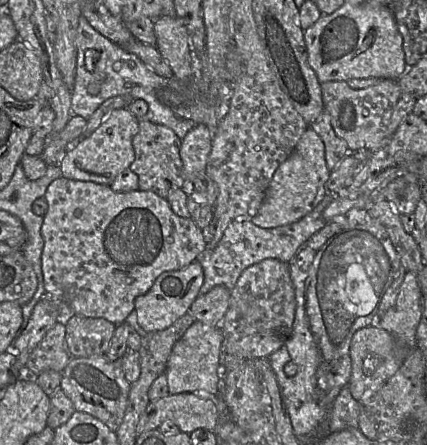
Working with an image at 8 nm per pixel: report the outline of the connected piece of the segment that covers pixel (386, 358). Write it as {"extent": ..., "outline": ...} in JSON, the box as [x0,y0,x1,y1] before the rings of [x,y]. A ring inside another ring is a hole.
{"extent":[348,326,410,402],"outline":[[[379,326],[359,329],[353,335],[350,345],[352,372],[348,387],[352,397],[361,402],[377,392],[399,370],[409,352],[410,349]]]}

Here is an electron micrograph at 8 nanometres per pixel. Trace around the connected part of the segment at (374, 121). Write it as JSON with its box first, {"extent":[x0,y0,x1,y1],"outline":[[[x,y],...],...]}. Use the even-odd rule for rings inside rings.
{"extent":[321,79,402,153],"outline":[[[379,79],[375,85],[364,89],[354,89],[347,81],[329,81],[322,83],[321,89],[324,110],[331,116],[336,135],[347,143],[349,153],[386,150],[391,139],[386,137],[386,130],[402,95],[396,79]]]}

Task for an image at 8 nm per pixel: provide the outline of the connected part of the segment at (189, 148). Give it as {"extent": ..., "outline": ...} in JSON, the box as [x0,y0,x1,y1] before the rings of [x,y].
{"extent":[180,124,213,196],"outline":[[[204,124],[192,128],[183,138],[180,157],[187,196],[192,193],[192,177],[205,171],[212,150],[213,131]]]}

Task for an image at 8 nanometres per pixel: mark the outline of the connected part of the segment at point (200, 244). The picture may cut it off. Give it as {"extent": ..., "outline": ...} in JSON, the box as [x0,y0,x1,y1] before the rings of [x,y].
{"extent":[41,176,207,325],"outline":[[[61,176],[49,184],[44,198],[48,205],[41,227],[44,294],[64,304],[65,317],[77,314],[103,318],[115,325],[126,323],[135,300],[153,286],[159,275],[186,267],[207,247],[205,231],[190,217],[177,216],[165,198],[150,191],[115,192],[103,184]]]}

